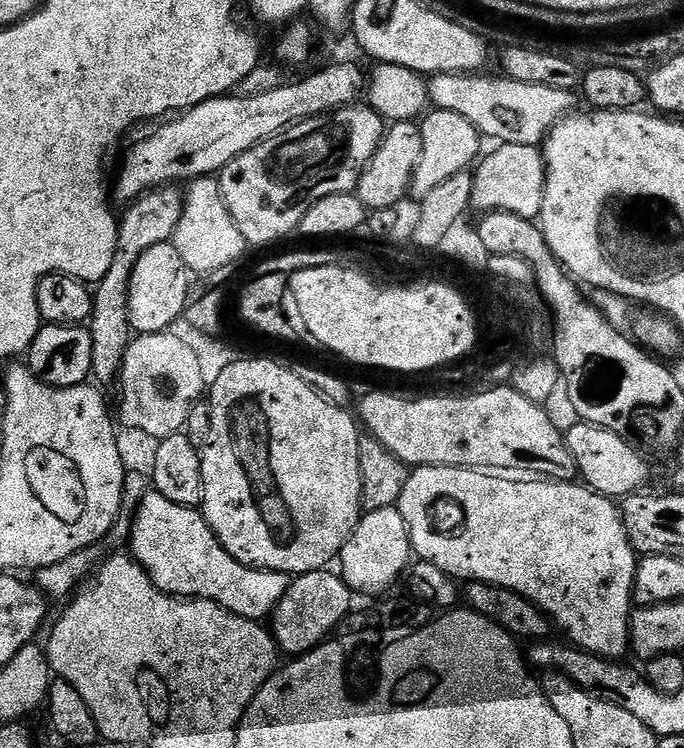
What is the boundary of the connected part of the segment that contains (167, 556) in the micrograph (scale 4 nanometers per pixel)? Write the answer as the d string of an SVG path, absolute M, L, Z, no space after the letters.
M154 490L144 495L136 511L130 537L130 555L136 563L144 567L154 586L158 586L158 590L189 600L209 600L230 610L230 614L238 614L238 618L257 622L267 621L271 617L278 602L282 602L290 583L289 573L251 568L235 560L220 545L212 527L204 521L203 511L178 506L178 502L170 502L170 498L162 498L162 494Z

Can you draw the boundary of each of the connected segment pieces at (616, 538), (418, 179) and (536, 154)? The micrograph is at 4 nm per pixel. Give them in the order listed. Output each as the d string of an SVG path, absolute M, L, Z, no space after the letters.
M425 464L413 467L409 471L408 481L400 495L398 507L412 539L412 551L419 559L438 566L438 570L442 570L457 581L477 580L487 584L497 584L506 586L506 590L514 590L518 594L522 594L530 602L534 602L534 606L541 608L553 625L559 631L561 628L569 636L567 639L575 647L582 648L586 652L593 652L596 656L620 658L623 657L623 652L629 651L628 619L632 617L634 607L638 553L632 548L624 519L620 516L619 507L609 497L601 496L599 492L593 492L591 488L580 482L561 482L551 478L509 478L507 475L493 474L488 470L447 468L446 466Z
M436 108L429 111L419 121L419 126L422 130L422 158L412 175L410 192L413 197L416 195L416 198L423 198L430 194L430 190L434 190L434 186L442 186L446 178L454 178L454 174L467 172L477 163L481 155L482 137L473 124L466 122L462 114L454 114L454 110Z
M500 144L493 148L496 149L488 157L485 155L479 161L472 177L471 207L481 208L481 213L484 214L509 212L535 221L542 210L544 183L548 173L544 169L543 151L537 146L518 146L517 144Z

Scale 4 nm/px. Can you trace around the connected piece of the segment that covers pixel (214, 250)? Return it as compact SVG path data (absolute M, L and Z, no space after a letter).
M197 178L184 192L184 209L170 243L182 254L189 273L203 274L230 266L246 251L246 245L226 202L222 198L219 179Z

